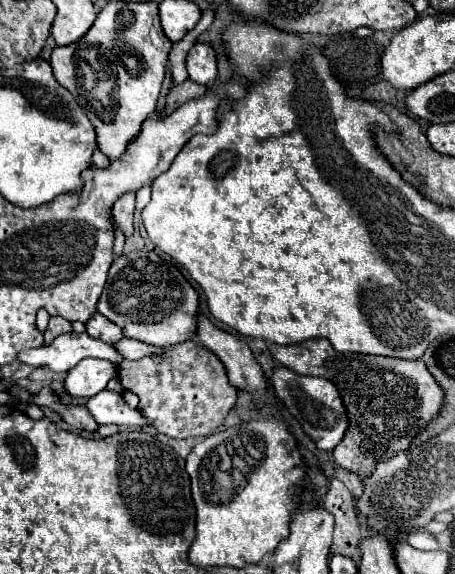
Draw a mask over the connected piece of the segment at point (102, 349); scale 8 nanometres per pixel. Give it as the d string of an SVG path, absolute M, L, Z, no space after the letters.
M62 333L52 343L44 343L36 349L26 349L20 353L18 361L30 367L48 367L56 373L66 373L86 357L108 359L116 365L122 359L120 353L112 349L112 345L92 339L88 333Z

